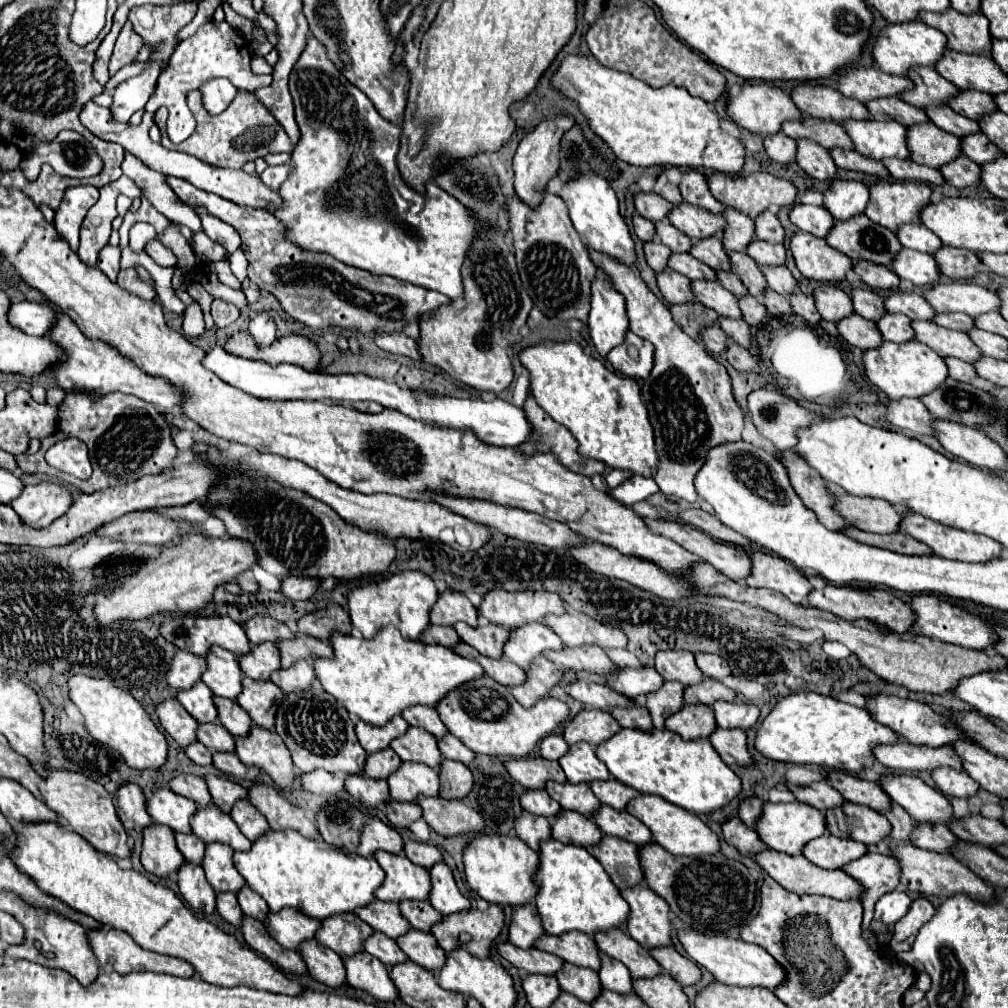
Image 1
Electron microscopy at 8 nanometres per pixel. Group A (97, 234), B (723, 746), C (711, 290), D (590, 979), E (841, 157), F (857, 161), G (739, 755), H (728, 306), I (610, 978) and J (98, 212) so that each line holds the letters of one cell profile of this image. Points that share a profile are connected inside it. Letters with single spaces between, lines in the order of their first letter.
A J
B G
C H
D
E F
I

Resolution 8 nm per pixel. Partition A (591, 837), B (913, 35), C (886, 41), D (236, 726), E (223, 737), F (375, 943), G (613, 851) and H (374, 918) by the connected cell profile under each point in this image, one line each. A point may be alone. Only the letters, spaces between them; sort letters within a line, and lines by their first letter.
A
B C
D
E
F
G
H

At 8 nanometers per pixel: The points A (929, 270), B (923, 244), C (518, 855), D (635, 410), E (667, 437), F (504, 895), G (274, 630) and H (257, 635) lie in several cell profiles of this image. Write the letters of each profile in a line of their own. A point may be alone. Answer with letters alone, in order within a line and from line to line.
A
B
C F
D
E
G H

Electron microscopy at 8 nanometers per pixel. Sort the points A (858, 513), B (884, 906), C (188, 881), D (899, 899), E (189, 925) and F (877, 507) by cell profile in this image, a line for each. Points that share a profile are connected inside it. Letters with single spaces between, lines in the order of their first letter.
A F
B D
C
E

